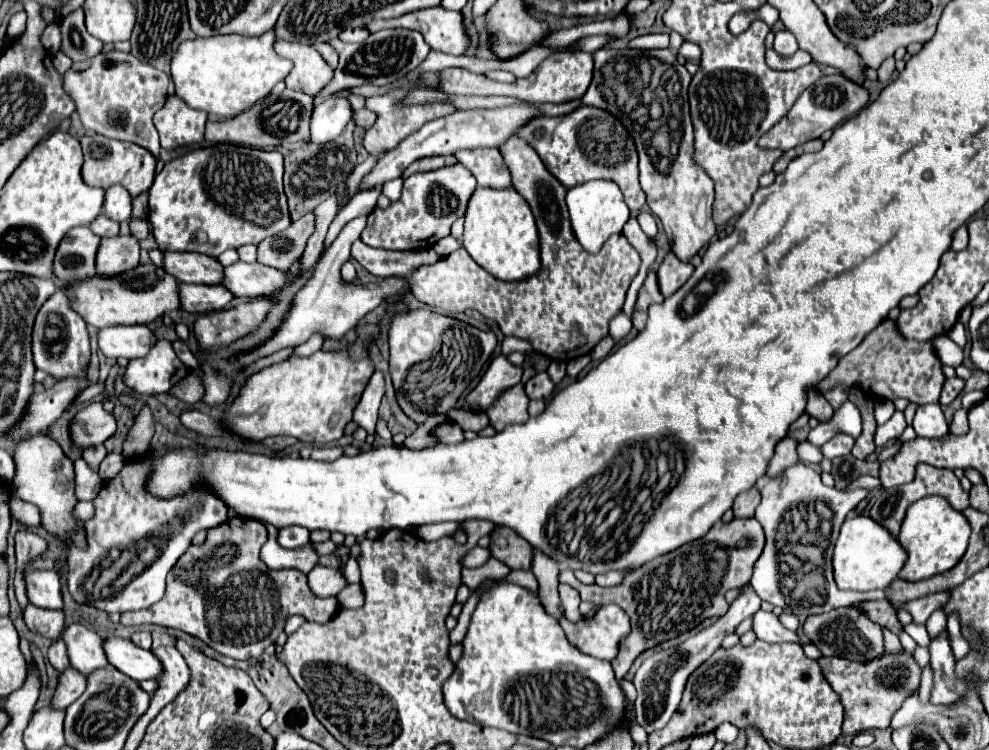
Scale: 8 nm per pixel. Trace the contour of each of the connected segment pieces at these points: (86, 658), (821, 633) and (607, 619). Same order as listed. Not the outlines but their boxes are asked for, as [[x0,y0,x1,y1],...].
[[63,622,107,676],[803,606,883,660],[559,604,631,660]]

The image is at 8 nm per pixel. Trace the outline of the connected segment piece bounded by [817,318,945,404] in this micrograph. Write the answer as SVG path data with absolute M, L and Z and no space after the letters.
M883 320L853 352L841 358L841 364L825 380L817 384L819 392L827 392L845 384L847 388L859 388L871 400L897 400L907 398L915 404L939 402L945 374L943 364L935 352L931 340L919 342L901 336L895 320Z

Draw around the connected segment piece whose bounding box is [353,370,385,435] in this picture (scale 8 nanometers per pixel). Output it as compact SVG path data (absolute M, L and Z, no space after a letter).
M375 370L353 412L353 421L364 428L368 434L376 434L375 426L378 420L378 409L384 394L384 375L381 371Z

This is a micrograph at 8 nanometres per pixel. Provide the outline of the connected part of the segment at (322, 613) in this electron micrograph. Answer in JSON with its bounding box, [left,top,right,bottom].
[121,516,337,660]

